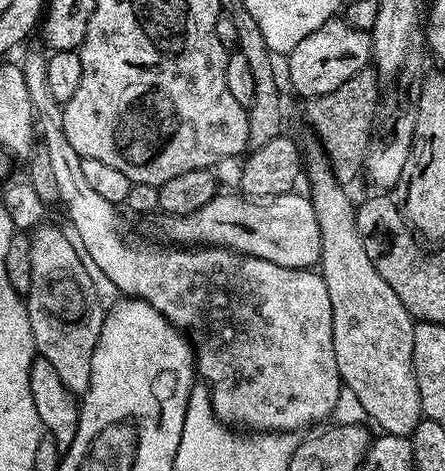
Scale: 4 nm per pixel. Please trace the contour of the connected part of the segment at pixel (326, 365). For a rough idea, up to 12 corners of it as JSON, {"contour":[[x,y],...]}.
{"contour":[[47,56],[20,68],[88,263],[193,346],[226,426],[329,420],[320,271],[147,244],[87,183]]}

